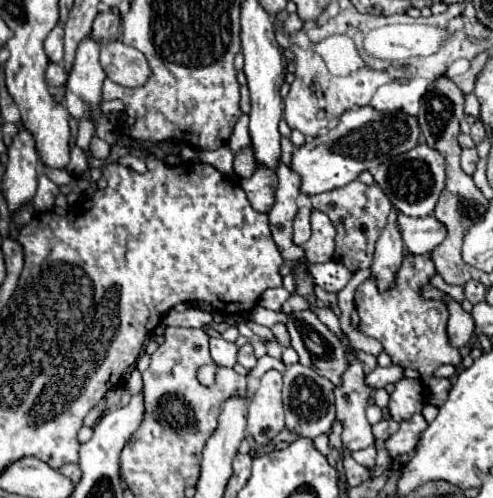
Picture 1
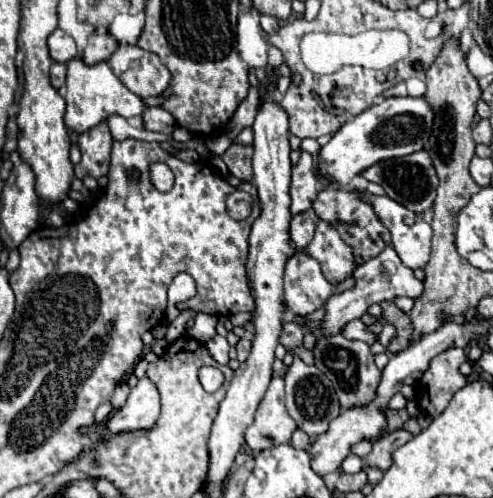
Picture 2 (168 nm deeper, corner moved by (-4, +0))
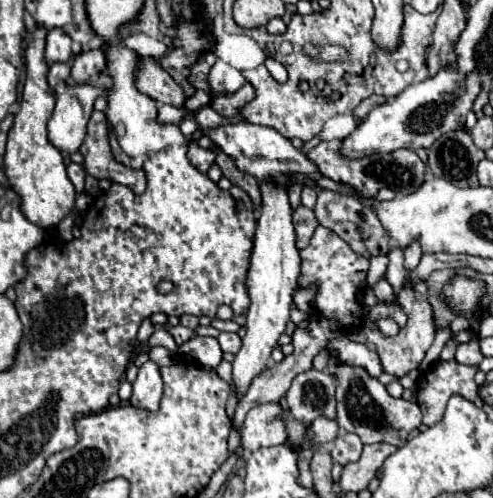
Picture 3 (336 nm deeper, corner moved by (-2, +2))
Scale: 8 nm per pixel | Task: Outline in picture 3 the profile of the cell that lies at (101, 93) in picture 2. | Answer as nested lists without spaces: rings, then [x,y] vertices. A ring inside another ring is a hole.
[[[75,83],[57,95],[55,111],[49,119],[49,139],[63,153],[73,153],[83,141],[87,121],[93,113],[97,97],[105,97],[109,89],[93,83]]]

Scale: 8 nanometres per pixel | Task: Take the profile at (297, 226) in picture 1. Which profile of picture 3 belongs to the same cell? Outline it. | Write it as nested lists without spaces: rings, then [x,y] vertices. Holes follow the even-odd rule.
[[[299,205],[293,211],[293,223],[295,223],[295,233],[297,233],[297,249],[303,249],[303,247],[309,245],[309,241],[313,237],[313,231],[319,225],[317,219],[315,219],[313,209]]]

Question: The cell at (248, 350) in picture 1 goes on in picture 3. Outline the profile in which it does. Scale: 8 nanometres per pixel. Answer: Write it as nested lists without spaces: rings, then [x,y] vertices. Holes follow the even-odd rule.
[[[221,333],[219,335],[219,345],[225,353],[237,353],[241,349],[241,339],[237,333]]]

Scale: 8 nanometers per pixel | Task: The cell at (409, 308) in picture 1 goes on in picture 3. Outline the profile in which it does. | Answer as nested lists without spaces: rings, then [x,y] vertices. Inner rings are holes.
[[[455,359],[439,361],[429,373],[423,375],[417,389],[417,403],[423,411],[423,423],[431,427],[443,417],[445,405],[451,395],[463,395],[467,399],[477,397],[475,365],[461,365]]]

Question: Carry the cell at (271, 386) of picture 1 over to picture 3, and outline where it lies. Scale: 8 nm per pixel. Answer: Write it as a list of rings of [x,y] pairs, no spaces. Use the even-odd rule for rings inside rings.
[[[281,403],[255,405],[241,425],[241,445],[245,451],[259,447],[281,445],[287,441],[287,423],[283,417],[285,407]]]

